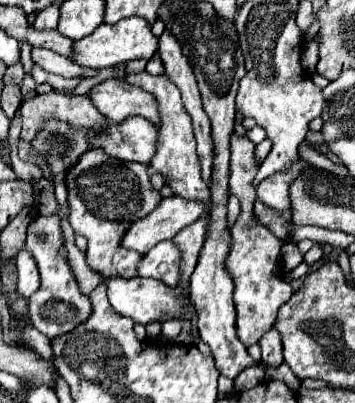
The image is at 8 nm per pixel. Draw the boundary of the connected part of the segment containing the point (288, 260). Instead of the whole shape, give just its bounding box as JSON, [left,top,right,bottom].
[280,243,304,272]

